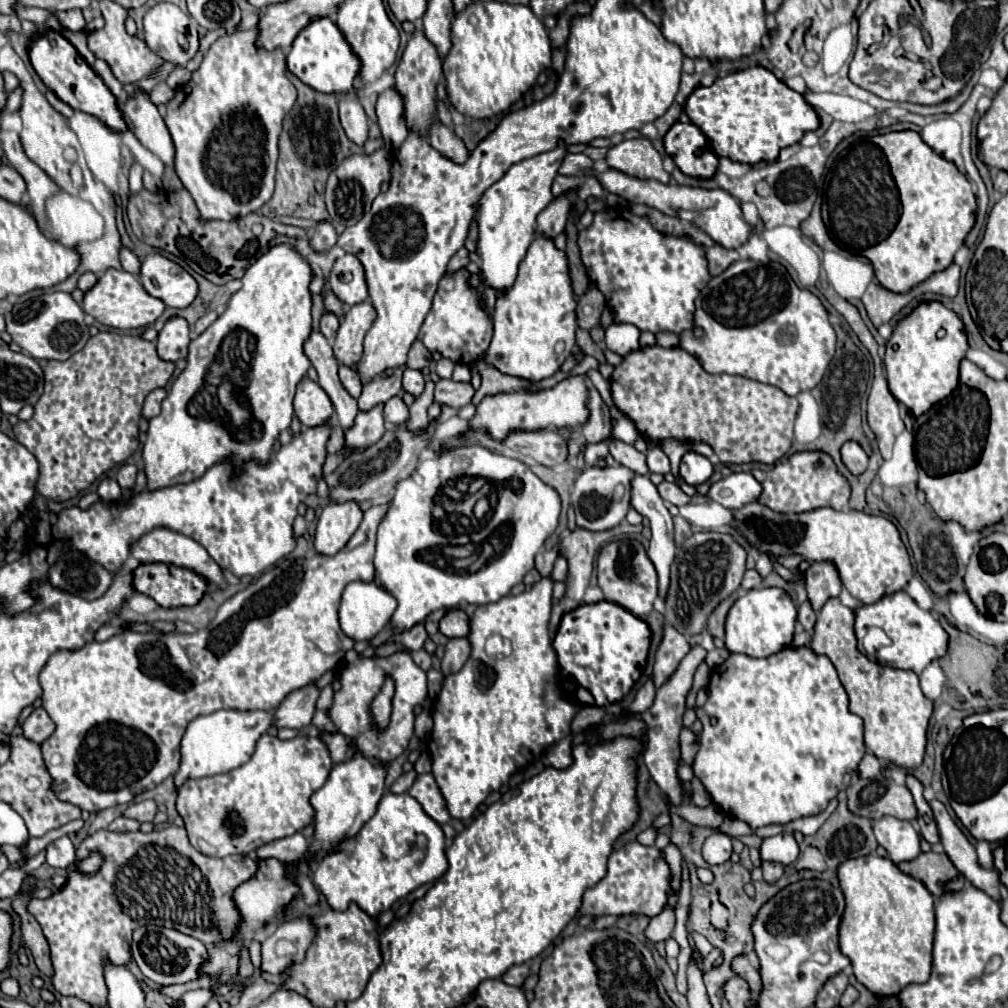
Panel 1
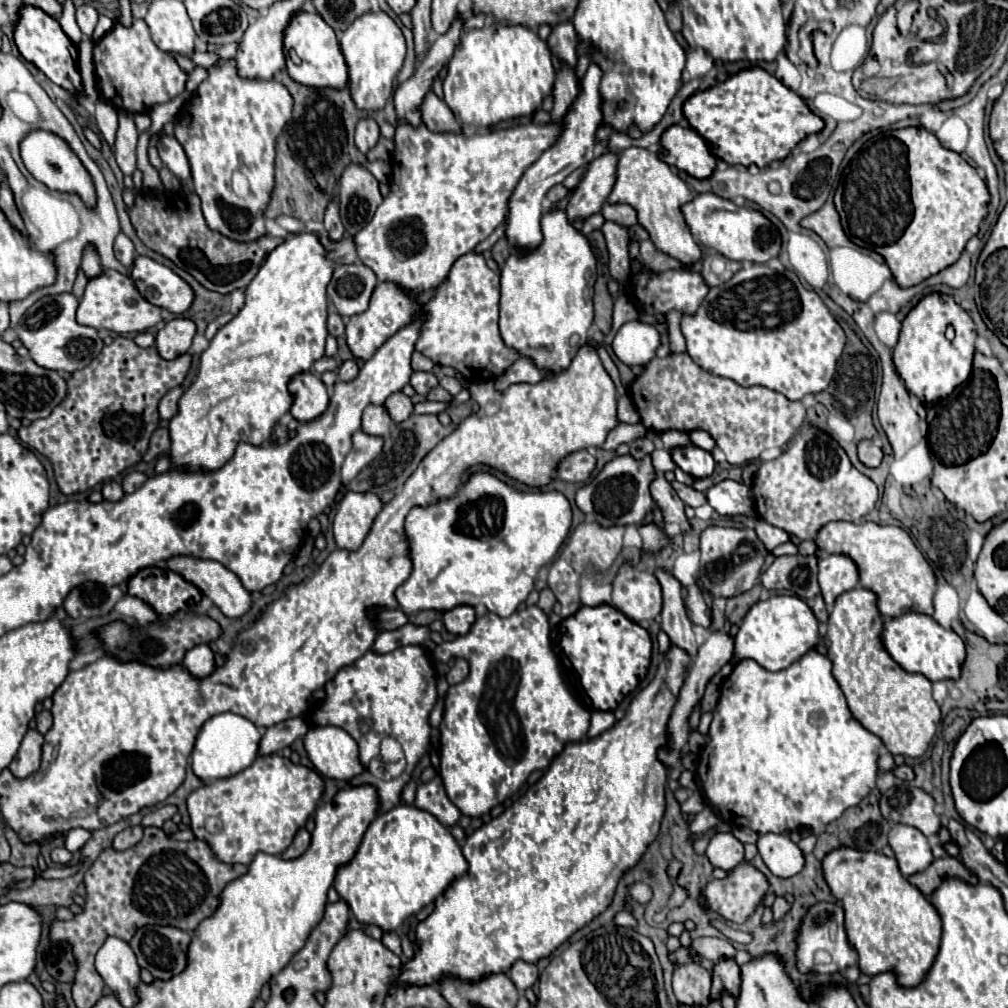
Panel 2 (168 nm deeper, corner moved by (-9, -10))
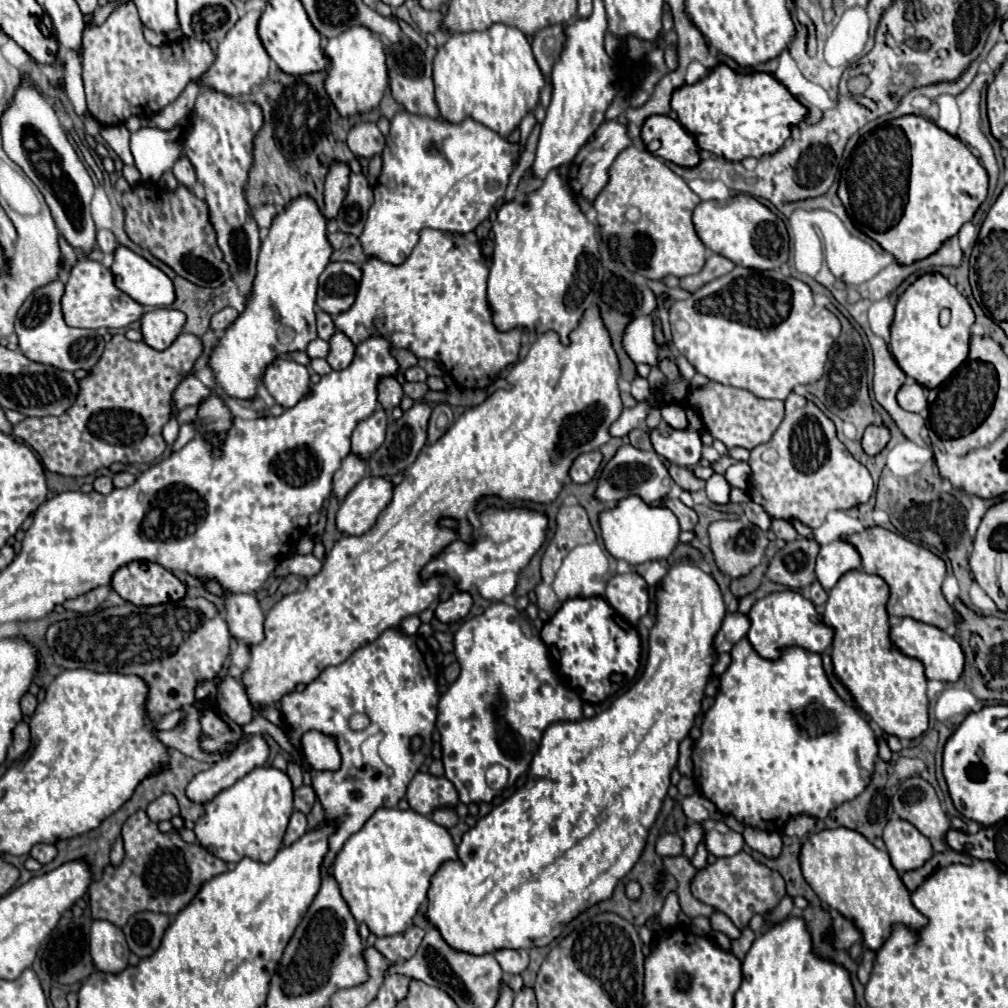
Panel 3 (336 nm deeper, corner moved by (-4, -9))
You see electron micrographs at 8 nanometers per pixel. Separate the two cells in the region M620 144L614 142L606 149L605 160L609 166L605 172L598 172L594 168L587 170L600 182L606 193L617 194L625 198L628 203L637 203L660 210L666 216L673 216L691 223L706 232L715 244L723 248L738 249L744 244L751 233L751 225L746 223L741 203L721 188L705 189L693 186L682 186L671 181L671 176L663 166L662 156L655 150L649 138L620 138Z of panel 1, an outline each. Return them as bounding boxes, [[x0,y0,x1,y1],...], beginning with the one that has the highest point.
[[605,138,671,184],[587,168,752,249]]

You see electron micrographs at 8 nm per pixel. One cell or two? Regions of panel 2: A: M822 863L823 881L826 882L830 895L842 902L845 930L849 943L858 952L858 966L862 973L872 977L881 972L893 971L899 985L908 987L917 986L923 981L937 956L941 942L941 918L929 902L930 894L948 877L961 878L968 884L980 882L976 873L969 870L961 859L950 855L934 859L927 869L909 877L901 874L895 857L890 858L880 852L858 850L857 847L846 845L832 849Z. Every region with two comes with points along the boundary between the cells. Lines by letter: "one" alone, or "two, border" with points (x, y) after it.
A: two, border (908, 877), (908, 880), (927, 897)

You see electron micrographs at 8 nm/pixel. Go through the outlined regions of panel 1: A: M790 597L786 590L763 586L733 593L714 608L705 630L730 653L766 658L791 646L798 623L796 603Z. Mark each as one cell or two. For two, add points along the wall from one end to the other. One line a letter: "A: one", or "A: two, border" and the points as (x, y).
A: two, border (738, 594), (725, 616), (724, 637), (720, 640)

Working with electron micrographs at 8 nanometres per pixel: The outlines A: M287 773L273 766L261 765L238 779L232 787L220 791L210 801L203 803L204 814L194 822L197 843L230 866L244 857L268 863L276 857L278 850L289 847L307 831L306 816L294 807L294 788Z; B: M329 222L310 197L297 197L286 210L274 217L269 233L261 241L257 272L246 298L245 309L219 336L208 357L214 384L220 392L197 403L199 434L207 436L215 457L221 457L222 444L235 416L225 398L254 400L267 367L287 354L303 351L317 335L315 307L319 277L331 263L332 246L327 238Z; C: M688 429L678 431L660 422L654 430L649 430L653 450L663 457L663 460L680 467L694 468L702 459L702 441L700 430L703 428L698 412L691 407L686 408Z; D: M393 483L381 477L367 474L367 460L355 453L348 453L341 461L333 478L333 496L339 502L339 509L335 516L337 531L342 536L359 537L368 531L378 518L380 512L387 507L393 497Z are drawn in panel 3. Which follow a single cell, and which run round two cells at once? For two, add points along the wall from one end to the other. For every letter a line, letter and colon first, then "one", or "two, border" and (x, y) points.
A: two, border (295, 810), (289, 816), (289, 821), (282, 837), (283, 846)
B: one
C: one
D: two, border (366, 473), (351, 488), (339, 502)

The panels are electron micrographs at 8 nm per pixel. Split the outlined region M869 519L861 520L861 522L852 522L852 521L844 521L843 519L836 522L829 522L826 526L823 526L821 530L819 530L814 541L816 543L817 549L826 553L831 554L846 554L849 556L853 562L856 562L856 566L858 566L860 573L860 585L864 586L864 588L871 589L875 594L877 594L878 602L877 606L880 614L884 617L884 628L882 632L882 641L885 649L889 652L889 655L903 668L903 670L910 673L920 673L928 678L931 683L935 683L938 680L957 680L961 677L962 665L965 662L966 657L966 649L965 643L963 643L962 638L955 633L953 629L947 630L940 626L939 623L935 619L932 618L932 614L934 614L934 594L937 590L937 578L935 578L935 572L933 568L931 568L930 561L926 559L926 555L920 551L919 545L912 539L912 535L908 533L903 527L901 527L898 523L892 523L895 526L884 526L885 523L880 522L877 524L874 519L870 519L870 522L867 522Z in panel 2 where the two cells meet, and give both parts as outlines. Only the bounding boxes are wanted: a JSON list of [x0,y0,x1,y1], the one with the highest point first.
[[814,519,937,620],[882,612,966,683]]

